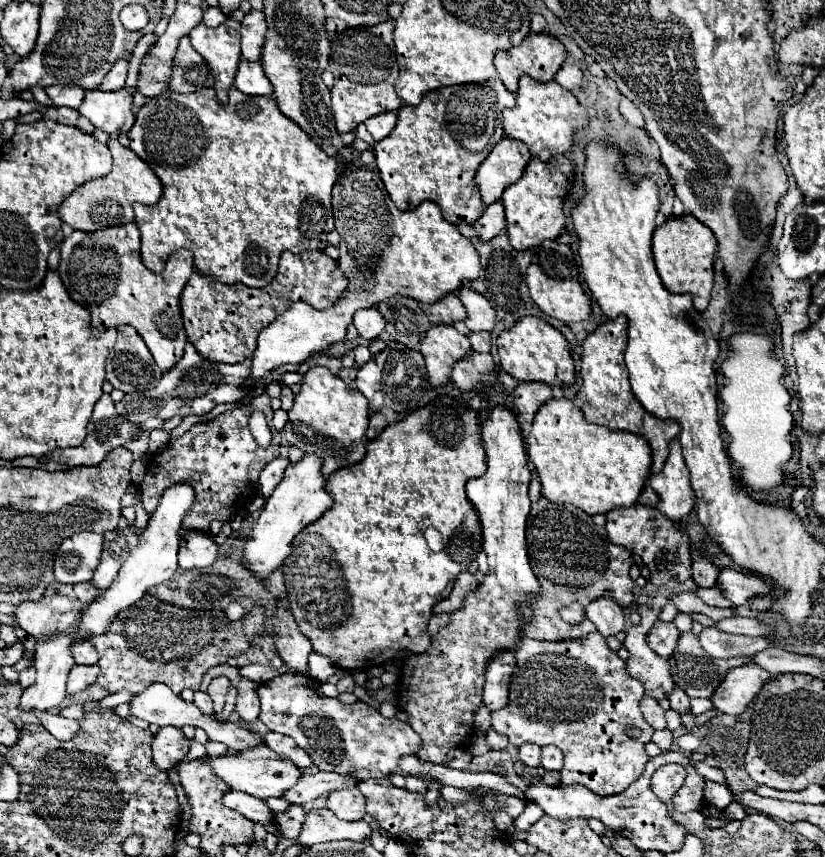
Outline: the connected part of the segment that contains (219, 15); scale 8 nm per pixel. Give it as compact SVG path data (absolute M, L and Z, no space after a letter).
M209 7L203 14L203 22L208 27L215 28L226 20L227 16L218 7Z

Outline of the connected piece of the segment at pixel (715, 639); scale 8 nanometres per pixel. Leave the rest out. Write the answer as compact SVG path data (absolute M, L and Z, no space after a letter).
M714 626L704 628L700 634L702 648L712 658L738 658L738 656L752 656L764 648L770 646L766 638L754 638L754 636L738 636L738 634L726 634L716 630Z

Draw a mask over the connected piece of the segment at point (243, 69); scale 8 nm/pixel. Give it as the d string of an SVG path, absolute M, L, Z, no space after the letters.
M240 60L236 78L234 78L234 86L250 96L268 96L272 94L272 84L268 82L268 78L262 72L260 64L254 64L250 60Z

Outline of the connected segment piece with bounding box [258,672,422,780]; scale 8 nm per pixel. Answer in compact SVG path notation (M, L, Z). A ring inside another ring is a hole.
M296 672L280 674L258 688L262 708L260 720L268 726L268 730L292 736L322 772L358 776L358 780L386 778L396 772L402 756L416 756L422 738L414 732L414 728L410 728L408 722L384 718L376 708L362 700L356 700L354 704L342 704L338 698L320 694L320 684L310 676Z

